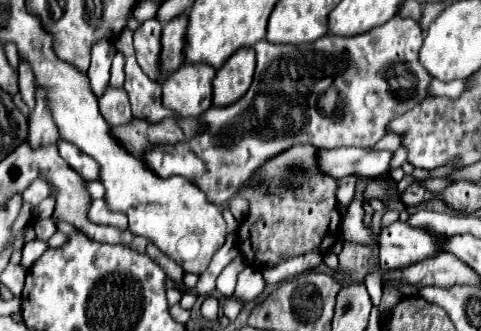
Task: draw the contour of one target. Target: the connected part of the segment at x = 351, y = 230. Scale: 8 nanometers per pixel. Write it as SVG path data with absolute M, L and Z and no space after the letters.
M362 177L356 181L356 189L354 189L354 199L348 207L348 213L343 215L340 224L340 235L344 241L358 241L358 243L372 243L372 233L364 227L362 223L362 203L364 203L364 189L366 183L370 179Z

